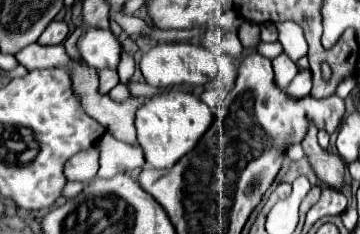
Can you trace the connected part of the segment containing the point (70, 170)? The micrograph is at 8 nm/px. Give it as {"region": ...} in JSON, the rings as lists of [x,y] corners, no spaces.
{"region":[[[96,147],[88,151],[80,151],[78,155],[70,157],[66,163],[66,179],[68,181],[92,181],[98,171],[98,151]]]}

